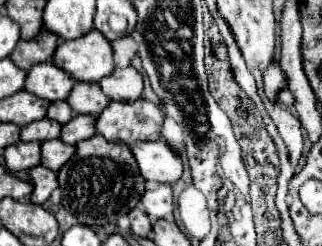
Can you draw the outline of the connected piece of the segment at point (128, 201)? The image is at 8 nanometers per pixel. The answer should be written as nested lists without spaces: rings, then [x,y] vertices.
[[[92,136],[76,144],[76,154],[58,172],[62,206],[86,226],[116,224],[118,216],[128,214],[144,194],[144,178],[126,144],[110,142],[104,136]]]

